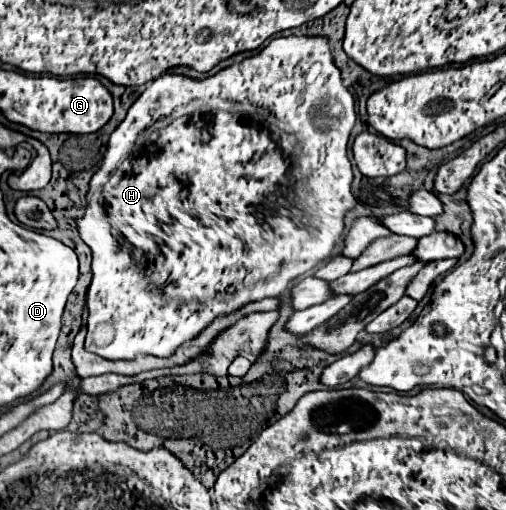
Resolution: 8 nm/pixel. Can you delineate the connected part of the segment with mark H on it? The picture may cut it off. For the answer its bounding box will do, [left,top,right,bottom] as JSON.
[76,34,358,360]

